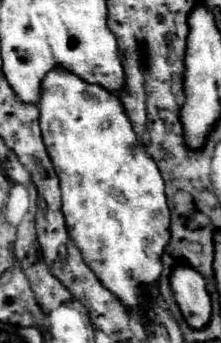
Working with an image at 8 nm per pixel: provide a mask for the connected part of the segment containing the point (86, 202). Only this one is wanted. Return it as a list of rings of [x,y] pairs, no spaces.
[[[57,68],[57,72],[49,72],[43,78],[39,122],[45,148],[61,182],[63,214],[71,240],[103,286],[131,310],[131,316],[139,324],[145,324],[145,300],[141,292],[157,284],[161,274],[161,254],[169,242],[169,206],[157,164],[141,150],[121,100],[97,84],[87,84],[65,68]]]

